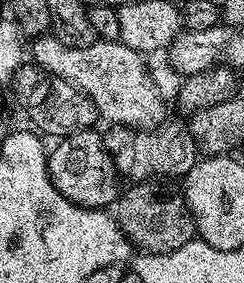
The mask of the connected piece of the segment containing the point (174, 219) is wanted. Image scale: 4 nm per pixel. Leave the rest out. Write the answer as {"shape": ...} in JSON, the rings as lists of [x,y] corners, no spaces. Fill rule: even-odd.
{"shape":[[[161,179],[140,180],[129,185],[130,189],[123,191],[112,205],[112,215],[121,226],[122,232],[129,238],[131,245],[143,253],[155,256],[168,254],[172,250],[180,250],[184,242],[195,239],[196,229],[190,207],[186,205],[186,197],[181,191],[173,188],[173,183],[163,182]]]}

